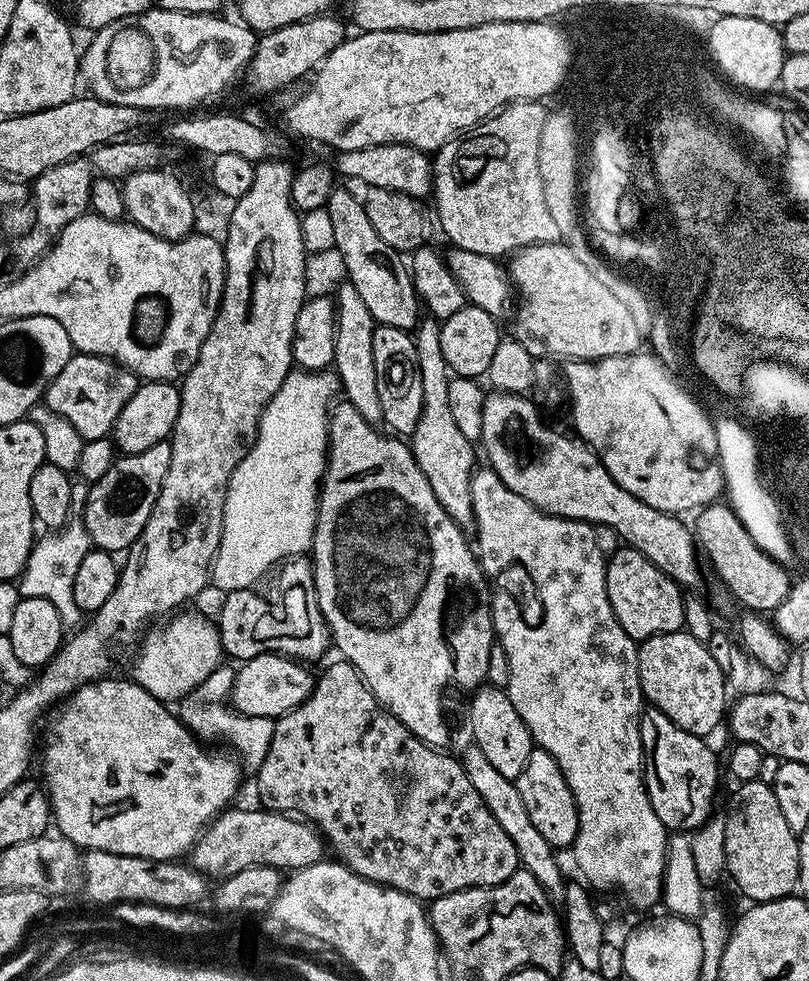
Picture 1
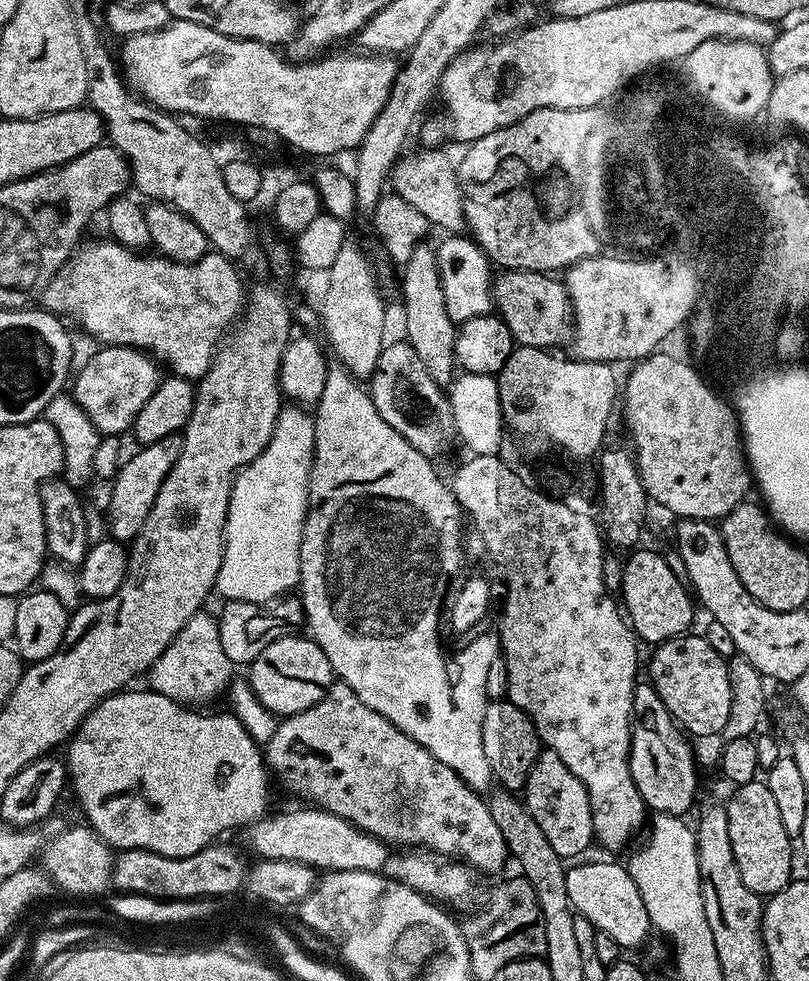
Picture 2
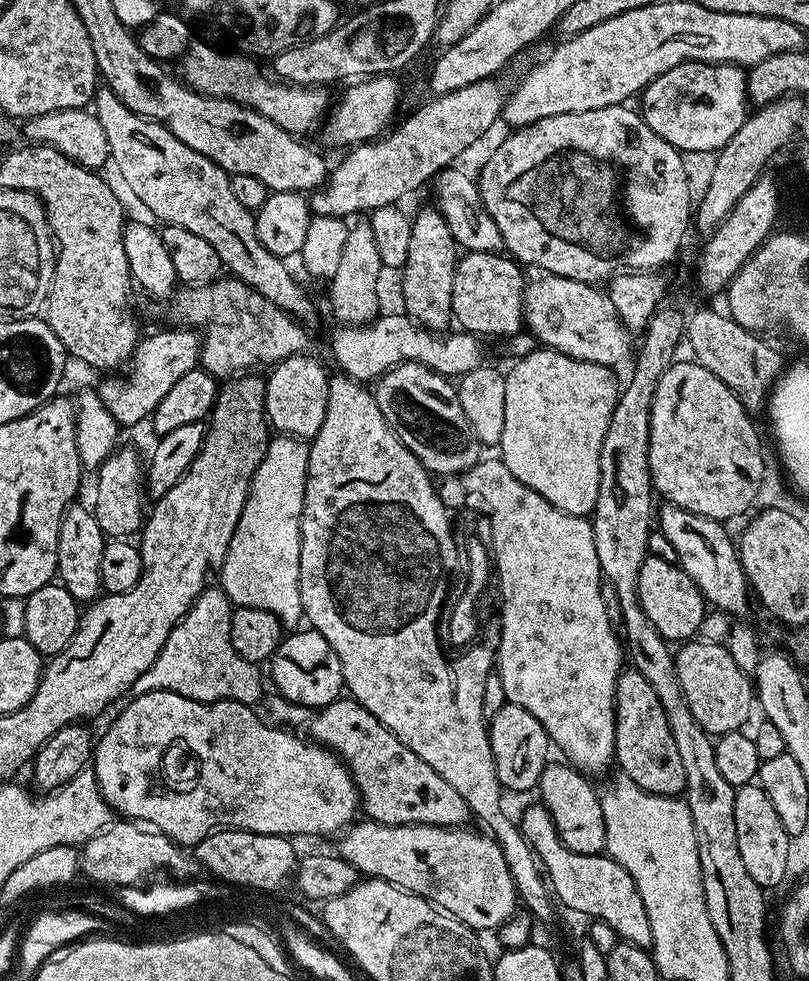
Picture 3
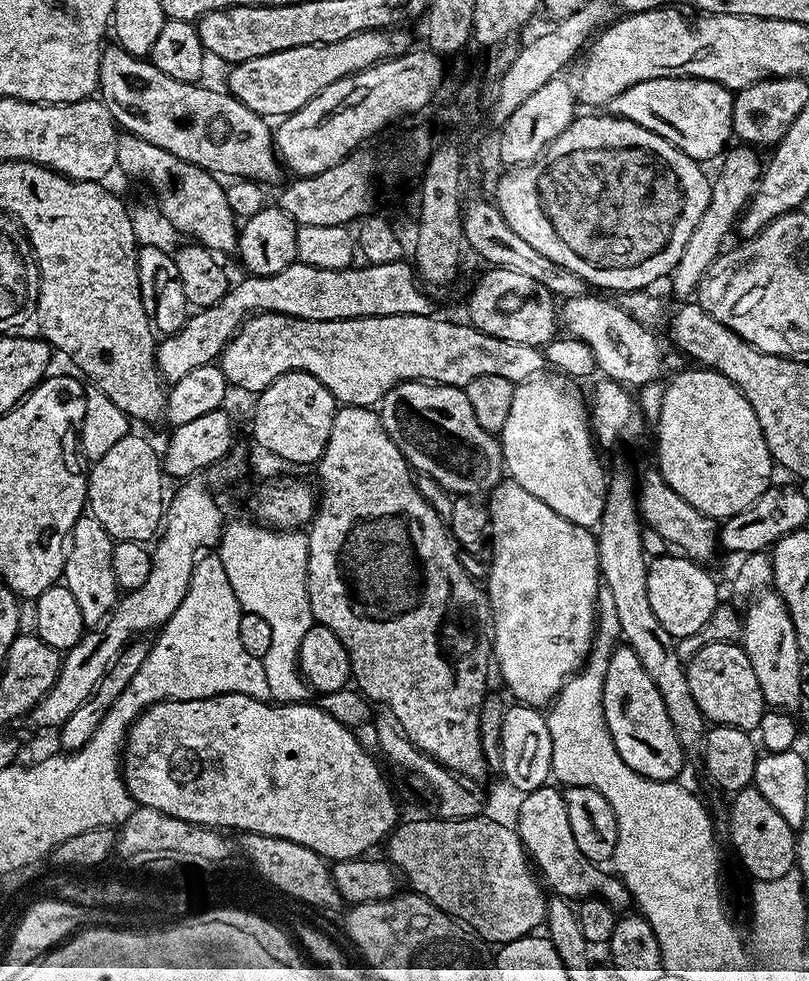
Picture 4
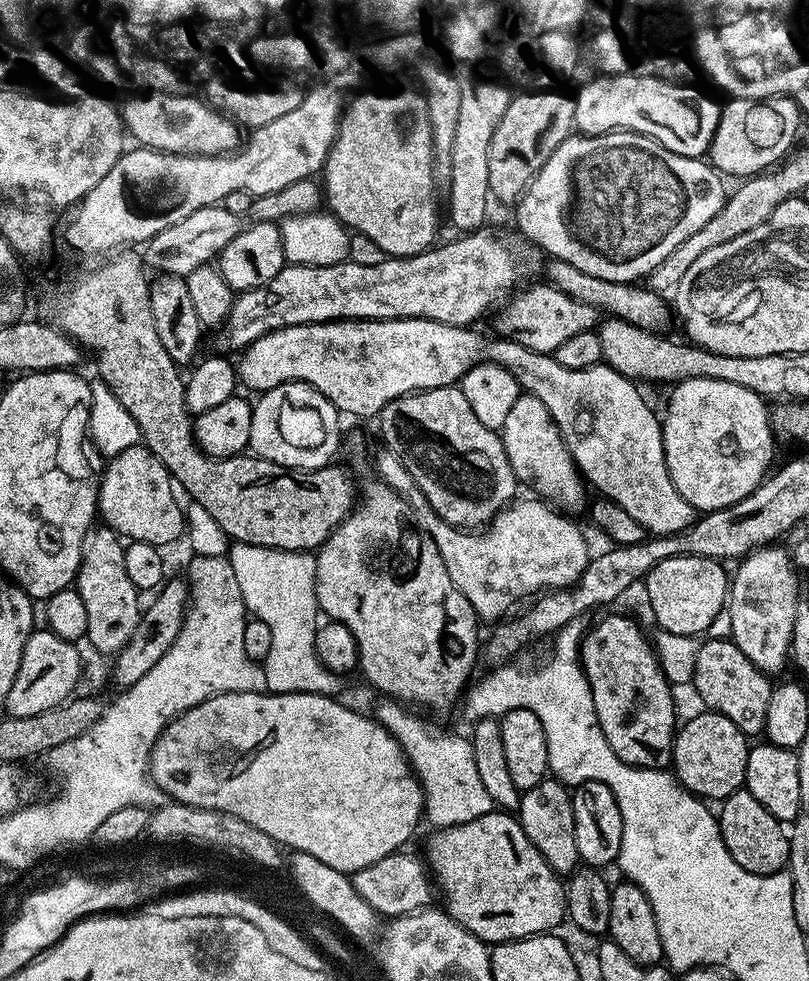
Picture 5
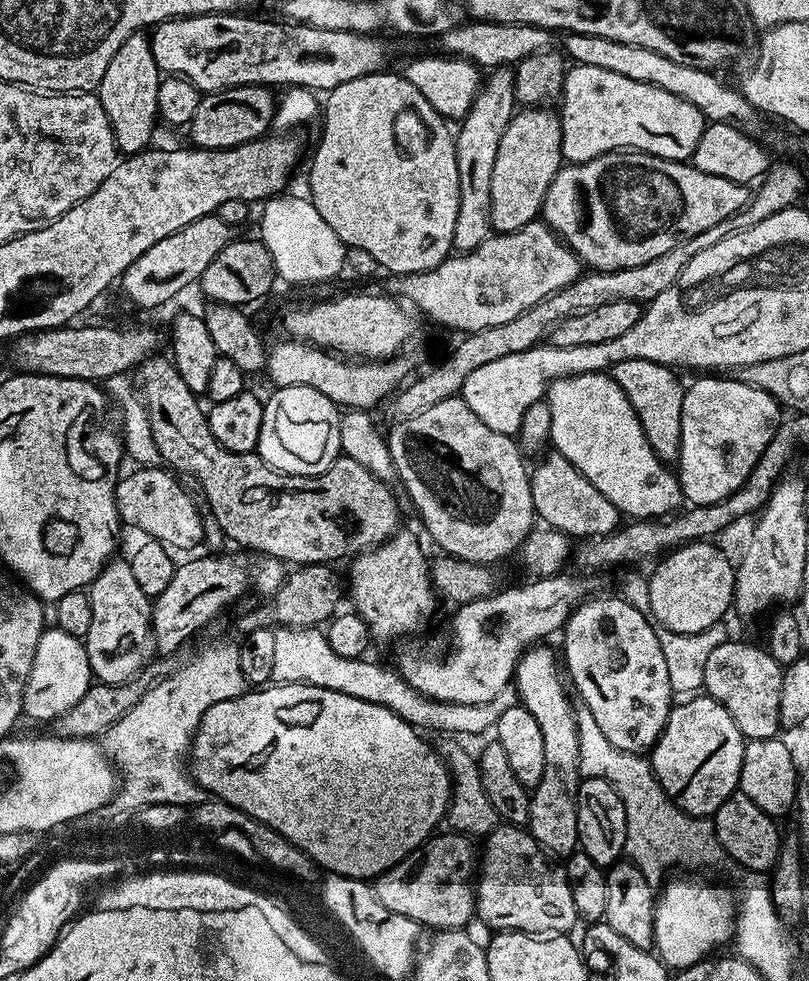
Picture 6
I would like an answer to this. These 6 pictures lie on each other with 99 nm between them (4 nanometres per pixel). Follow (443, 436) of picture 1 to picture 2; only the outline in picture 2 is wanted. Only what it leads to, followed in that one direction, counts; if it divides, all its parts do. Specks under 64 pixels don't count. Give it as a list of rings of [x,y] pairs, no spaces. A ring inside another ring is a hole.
[[[423,242],[410,254],[407,264],[403,265],[400,276],[400,296],[404,299],[404,332],[408,345],[418,354],[422,366],[426,366],[426,374],[434,378],[434,382],[441,386],[452,383],[457,375],[458,367],[455,358],[455,338],[458,325],[446,314],[446,298],[442,294],[442,282],[438,278],[438,266],[436,265],[436,249],[431,243]]]

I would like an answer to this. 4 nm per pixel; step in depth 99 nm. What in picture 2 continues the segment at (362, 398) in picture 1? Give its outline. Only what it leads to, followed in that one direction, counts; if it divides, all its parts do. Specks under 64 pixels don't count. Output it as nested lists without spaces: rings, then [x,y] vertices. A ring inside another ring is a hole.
[[[352,238],[345,239],[344,245],[328,268],[330,286],[326,302],[319,311],[320,328],[328,338],[327,347],[332,347],[331,355],[350,370],[357,380],[367,381],[374,374],[378,354],[382,354],[384,337],[384,300],[376,285],[376,276],[368,265],[368,256],[360,249],[360,244]]]

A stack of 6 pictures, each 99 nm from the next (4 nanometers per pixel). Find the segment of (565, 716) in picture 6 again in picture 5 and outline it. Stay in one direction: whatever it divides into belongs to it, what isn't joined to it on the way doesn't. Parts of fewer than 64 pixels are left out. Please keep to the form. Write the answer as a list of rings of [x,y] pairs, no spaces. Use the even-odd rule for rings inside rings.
[[[545,778],[538,786],[527,789],[520,797],[518,819],[526,838],[534,842],[538,854],[558,874],[571,874],[581,863],[578,842],[574,842],[574,810],[572,794],[555,778]]]

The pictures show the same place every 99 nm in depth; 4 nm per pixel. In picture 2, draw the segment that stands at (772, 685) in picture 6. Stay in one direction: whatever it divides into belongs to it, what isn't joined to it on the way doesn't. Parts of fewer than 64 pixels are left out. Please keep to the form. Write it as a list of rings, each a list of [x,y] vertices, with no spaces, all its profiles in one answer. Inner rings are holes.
[[[693,634],[675,636],[669,640],[663,640],[651,649],[652,661],[648,664],[648,676],[652,689],[662,698],[666,710],[672,719],[680,725],[681,729],[689,737],[714,736],[719,737],[730,717],[731,710],[731,688],[728,677],[728,660],[720,657],[720,652],[708,640]]]

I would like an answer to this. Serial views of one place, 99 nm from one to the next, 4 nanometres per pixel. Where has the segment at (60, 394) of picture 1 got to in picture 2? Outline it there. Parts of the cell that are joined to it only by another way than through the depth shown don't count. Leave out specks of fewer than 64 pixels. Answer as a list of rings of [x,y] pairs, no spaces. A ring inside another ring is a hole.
[[[110,344],[97,349],[81,366],[80,373],[79,368],[75,373],[70,384],[70,394],[78,402],[78,406],[86,410],[90,422],[94,422],[101,437],[123,437],[131,429],[138,410],[142,410],[142,406],[150,402],[150,394],[158,390],[162,372],[157,361],[140,348]]]

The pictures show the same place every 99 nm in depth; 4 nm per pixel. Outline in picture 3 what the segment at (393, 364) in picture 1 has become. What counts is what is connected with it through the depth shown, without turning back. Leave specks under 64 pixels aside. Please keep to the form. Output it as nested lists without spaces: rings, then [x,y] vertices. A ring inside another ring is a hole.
[[[407,360],[405,364],[395,364],[375,381],[374,395],[378,402],[378,410],[382,410],[382,418],[386,418],[394,434],[398,434],[401,442],[424,463],[429,473],[440,478],[457,476],[480,463],[481,442],[474,434],[474,430],[470,430],[470,422],[466,422],[466,414],[462,414],[462,402],[457,385],[449,377],[430,370],[424,364]]]

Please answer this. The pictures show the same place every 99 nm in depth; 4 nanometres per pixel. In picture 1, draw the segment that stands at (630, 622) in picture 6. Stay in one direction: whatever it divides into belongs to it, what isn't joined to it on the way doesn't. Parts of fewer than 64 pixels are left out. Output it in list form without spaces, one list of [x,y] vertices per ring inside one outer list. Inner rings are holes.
[[[651,706],[641,711],[640,733],[644,747],[644,784],[648,787],[654,814],[658,814],[669,830],[688,834],[699,829],[714,811],[712,799],[716,796],[716,784],[718,788],[722,778],[721,761],[720,764],[716,761],[709,741],[674,726],[662,710]]]

